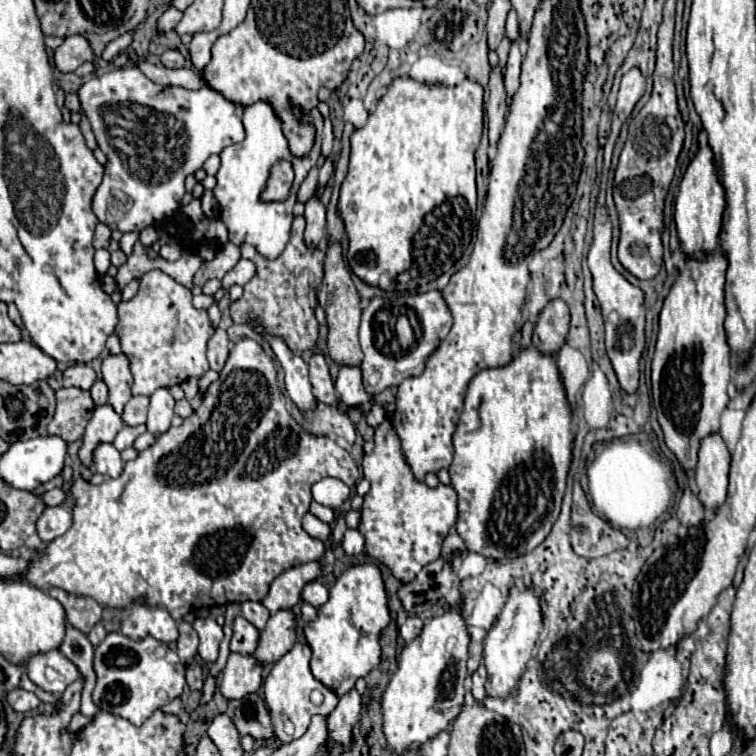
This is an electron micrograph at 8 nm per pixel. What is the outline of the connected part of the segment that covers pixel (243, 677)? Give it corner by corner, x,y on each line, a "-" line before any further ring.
232,652
222,670
220,692
226,700
252,694
262,684
262,664
254,656
242,656

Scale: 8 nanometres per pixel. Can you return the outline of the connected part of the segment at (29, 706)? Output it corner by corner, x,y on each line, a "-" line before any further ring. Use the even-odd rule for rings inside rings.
22,688
8,692
8,698
6,700
8,700
8,704
10,704
10,708
14,712
30,712
30,710
34,710
40,704
40,700
36,698
36,694
26,692

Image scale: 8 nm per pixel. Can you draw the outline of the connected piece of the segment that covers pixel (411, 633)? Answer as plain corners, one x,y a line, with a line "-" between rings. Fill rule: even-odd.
410,616
402,626
400,626
400,636
404,638
404,642
414,640
422,630
422,620
418,616

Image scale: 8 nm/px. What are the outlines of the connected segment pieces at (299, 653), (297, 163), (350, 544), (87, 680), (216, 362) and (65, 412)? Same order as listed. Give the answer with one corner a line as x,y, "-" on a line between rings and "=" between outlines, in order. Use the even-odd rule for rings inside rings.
296,644
288,654
284,654
284,656
274,664
272,672
270,672
268,678
264,680
266,704
268,704
268,710
270,710
274,728
276,728
276,738
278,738
282,744
288,744
288,742
300,738
300,736
308,730
312,716
316,716
316,714
328,716
328,714
336,708
336,702
338,702
336,692
328,690
322,682
318,682
318,680
312,676
312,672
310,672
311,656
311,650
306,644
-
316,688
324,694
324,702
322,702
320,706
314,706
312,700
310,700
310,692
316,690
=
256,102
252,106
244,108
244,128
246,128
246,138
240,144
228,146
222,150
220,158
222,158
222,166
216,174
216,188
214,188
214,196
218,202
218,212
220,212
220,220
228,226
230,232
230,242
240,246
240,244
252,244
262,256
266,258
276,258
282,254
288,236
290,236
290,224
292,224
292,208
296,204
296,192
298,186
302,184
302,180
306,178
308,170
312,166
316,166
316,160
320,156
320,132
322,132
322,116
320,112
314,108
308,114
308,120
316,126
316,140
312,150
304,156
304,158
296,158
290,150
288,150
288,138
284,138
282,132
282,122
276,114
276,110
272,110
270,102
-
276,160
292,160
294,162
294,172
296,172
296,180
294,180
294,188
290,192
290,200
286,202
270,202
270,204
262,204
258,200
260,190
264,188
266,180
268,180
268,172
270,166
=
358,529
346,530
344,538
342,538
342,548
346,550
346,554
360,554
364,550
364,537
=
66,626
66,636
62,644
58,646
60,654
66,656
70,662
76,664
84,678
84,690
82,690
82,708
80,712
86,716
92,716
98,712
98,708
92,702
92,688
94,688
94,670
92,670
92,656
94,656
94,646
90,644
86,634
80,634
74,626
=
216,328
214,336
208,340
208,362
210,362
210,368
220,372
224,368
224,364
226,364
228,352
230,352
228,334
226,334
226,330
=
60,388
56,392
56,414
48,424
48,434
56,434
66,442
80,440
94,412
90,392
80,388

